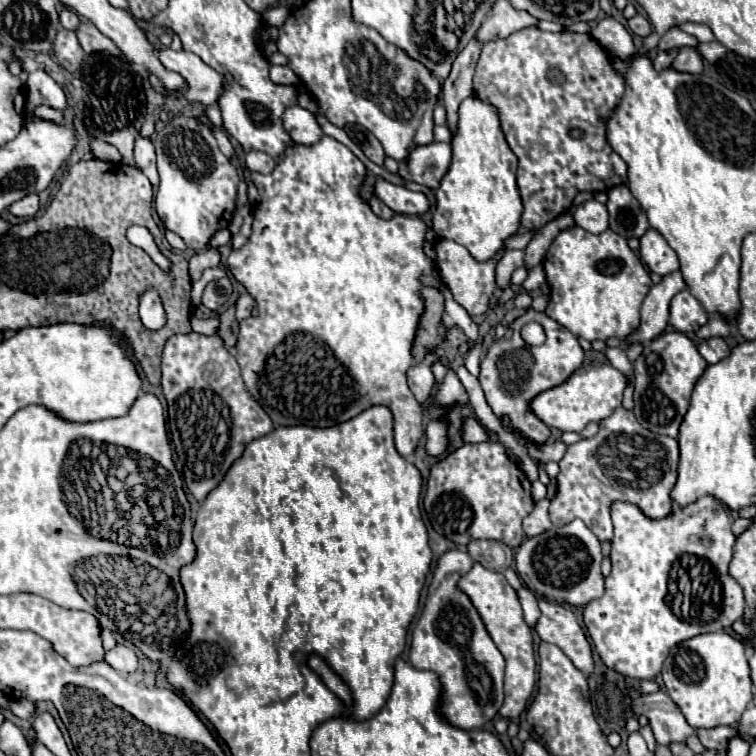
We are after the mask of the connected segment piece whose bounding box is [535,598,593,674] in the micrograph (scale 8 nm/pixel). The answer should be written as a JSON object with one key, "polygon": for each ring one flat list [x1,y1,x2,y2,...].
{"polygon":[[539,600,541,618,537,622,537,634,543,642,559,646,569,660,585,674,593,672,593,658,591,646,577,624,577,618,571,610,563,608,561,604,551,604,547,600]]}

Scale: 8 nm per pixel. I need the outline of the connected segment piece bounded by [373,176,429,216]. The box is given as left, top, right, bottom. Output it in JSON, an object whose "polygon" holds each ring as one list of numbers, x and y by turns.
{"polygon":[[377,176,375,186,373,186,373,194,387,204,395,214,413,214,413,216,421,216,429,210,429,198,423,192,413,192,405,186,397,186,391,184,383,178]]}

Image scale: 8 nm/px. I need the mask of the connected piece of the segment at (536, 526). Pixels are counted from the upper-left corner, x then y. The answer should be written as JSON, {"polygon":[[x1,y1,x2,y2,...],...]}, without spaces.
{"polygon":[[547,498,535,502,535,508,533,512,523,520,523,530,525,534,531,538,531,536,539,536,543,532,547,532,551,528,551,520,549,517,550,501]]}

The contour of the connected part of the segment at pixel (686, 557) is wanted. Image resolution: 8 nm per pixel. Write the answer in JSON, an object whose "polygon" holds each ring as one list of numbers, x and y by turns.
{"polygon":[[705,496,677,514,663,520,647,518,637,506,615,502,611,508,615,536,611,540,613,570,605,578,605,596,585,606,583,622,595,644,597,654,607,668,637,680,655,680,661,672,669,650,697,634,731,628,743,616,745,600,741,586,729,576,727,568,733,554,735,536,731,534,731,518,719,500]]}

